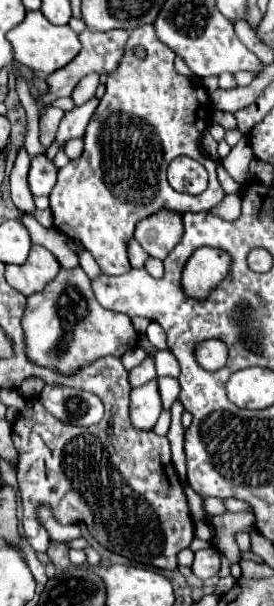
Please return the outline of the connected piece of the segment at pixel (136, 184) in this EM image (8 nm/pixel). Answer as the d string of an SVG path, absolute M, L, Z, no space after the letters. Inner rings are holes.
M143 25L131 31L131 37L125 47L125 57L121 65L107 77L107 91L85 129L83 155L75 161L69 161L69 165L65 165L63 169L59 169L57 183L49 195L55 229L59 229L69 239L81 243L87 251L91 251L101 271L107 275L123 275L131 269L127 259L127 243L133 237L135 225L141 219L161 209L177 213L207 211L213 209L217 203L221 203L221 199L225 197L225 191L221 189L217 179L217 163L207 155L203 155L199 147L201 135L209 127L209 119L213 115L209 95L205 87L179 75L173 67L173 59L175 59L173 49L169 49L165 43L161 43L161 39L157 39L153 25ZM135 47L143 47L147 55L139 59L133 53ZM179 155L197 159L201 165L205 165L209 173L209 187L201 195L177 193L171 185L167 185L165 181L167 167Z

